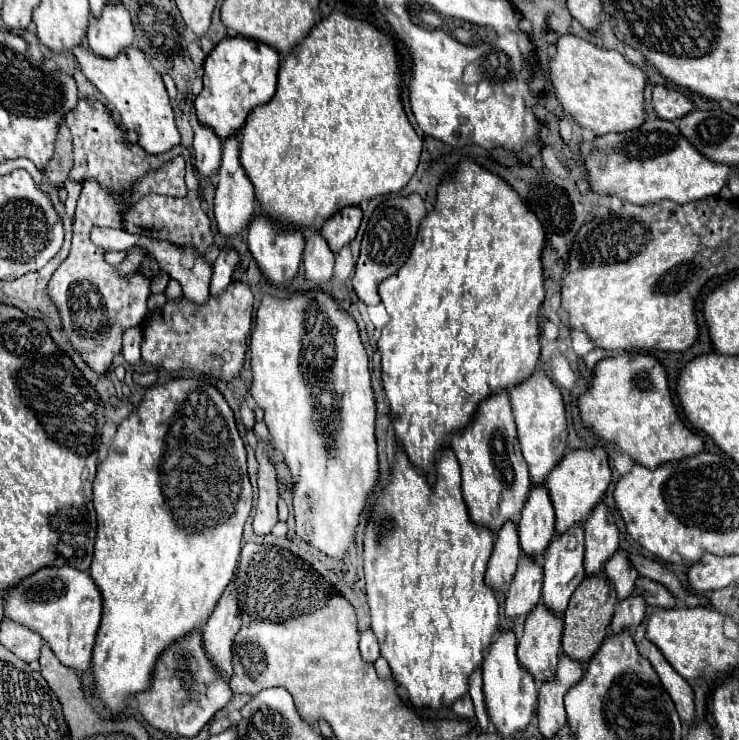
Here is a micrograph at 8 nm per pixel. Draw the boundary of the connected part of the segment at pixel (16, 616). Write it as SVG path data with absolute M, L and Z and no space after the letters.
M71 566L41 568L33 576L7 588L1 594L5 618L37 632L55 656L69 668L87 672L95 642L95 630L101 620L101 592L87 572Z

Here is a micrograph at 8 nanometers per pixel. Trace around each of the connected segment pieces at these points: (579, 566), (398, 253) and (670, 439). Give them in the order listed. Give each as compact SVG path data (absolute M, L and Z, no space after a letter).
M575 526L569 532L555 536L547 548L547 554L543 556L543 604L557 616L561 616L567 610L569 598L573 596L575 588L579 588L579 584L585 578L583 572L583 526Z
M385 194L373 202L375 210L367 222L363 242L361 242L361 254L355 266L355 276L351 280L355 294L359 300L363 300L367 306L379 304L379 294L377 286L391 274L395 274L411 254L411 248L415 244L419 224L427 216L425 202L419 194L411 194L407 198L395 196L395 194Z
M627 352L621 356L603 358L601 362L597 362L597 366L593 370L593 380L591 380L589 390L583 392L577 402L579 402L579 416L581 416L583 424L587 426L587 430L595 438L615 444L623 454L631 456L633 462L639 466L655 470L657 466L661 466L665 462L691 458L703 450L703 438L697 436L695 432L691 432L689 428L685 428L683 422L679 420L671 394L669 394L667 372L653 356Z

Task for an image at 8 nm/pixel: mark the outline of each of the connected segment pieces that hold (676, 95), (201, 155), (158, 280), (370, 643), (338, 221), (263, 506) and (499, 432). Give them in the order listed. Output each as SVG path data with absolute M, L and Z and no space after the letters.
M655 86L655 94L651 98L651 106L661 120L679 120L687 112L693 110L691 100L679 92L679 90L669 90L665 86Z
M193 122L193 132L195 132L195 140L193 140L195 168L201 178L211 180L219 170L221 140L213 134L211 128L205 128L197 122Z
M160 271L155 277L151 279L151 293L163 292L169 280L170 276L166 272Z
M365 630L361 634L359 650L361 650L363 662L367 662L367 664L375 664L377 662L377 658L379 658L379 644L377 644L377 638L373 636L371 630Z
M343 208L331 220L327 220L321 228L321 236L327 240L333 254L341 248L349 246L359 230L361 224L361 210L359 208Z
M267 442L259 444L257 448L257 462L259 462L259 498L257 498L257 508L255 508L255 518L253 518L253 530L259 536L267 536L271 528L277 524L277 478L275 478L275 468L273 462L265 456Z
M499 392L483 400L477 414L479 416L475 416L475 420L457 434L455 440L451 440L451 448L461 464L463 498L469 518L493 534L499 534L499 528L505 522L519 522L523 504L531 490L529 470L517 446L517 432L507 392Z

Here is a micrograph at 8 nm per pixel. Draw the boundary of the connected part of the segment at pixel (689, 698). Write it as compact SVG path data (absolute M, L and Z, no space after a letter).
M645 622L633 632L633 640L637 644L637 650L651 662L651 666L655 668L663 688L667 690L667 694L671 696L671 700L675 702L675 708L683 720L683 724L691 724L691 720L695 720L695 708L693 708L693 690L689 688L687 680L681 678L671 664L667 664L667 660L663 658L663 654L645 638Z

